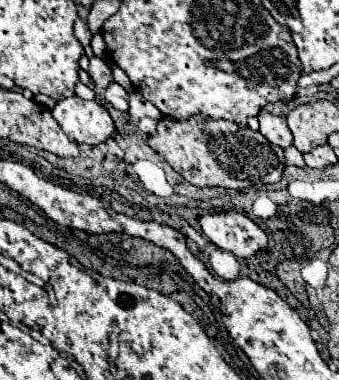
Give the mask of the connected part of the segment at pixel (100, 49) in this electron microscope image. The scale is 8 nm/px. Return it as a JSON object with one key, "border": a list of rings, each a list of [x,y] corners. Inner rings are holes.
{"border":[[[100,32],[92,36],[90,46],[95,56],[102,58],[106,55],[107,46]]]}

